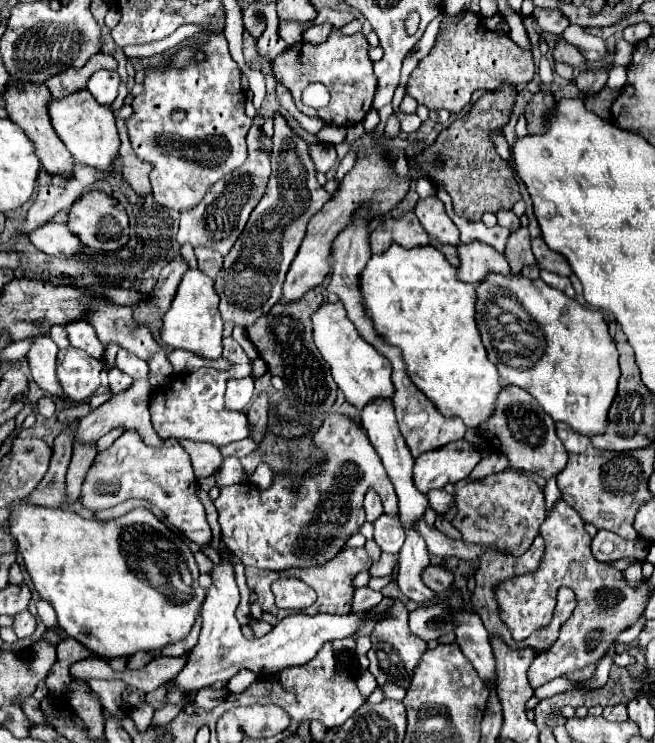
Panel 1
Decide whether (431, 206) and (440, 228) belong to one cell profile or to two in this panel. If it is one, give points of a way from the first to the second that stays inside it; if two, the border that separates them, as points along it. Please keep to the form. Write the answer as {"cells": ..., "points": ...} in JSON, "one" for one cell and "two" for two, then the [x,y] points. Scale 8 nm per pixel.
{"cells":"one","points":[[435,217]]}

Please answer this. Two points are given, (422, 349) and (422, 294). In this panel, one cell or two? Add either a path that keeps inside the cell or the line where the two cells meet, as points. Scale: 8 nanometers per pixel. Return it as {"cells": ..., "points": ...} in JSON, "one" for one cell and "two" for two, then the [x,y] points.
{"cells":"one","points":[[420,322]]}

